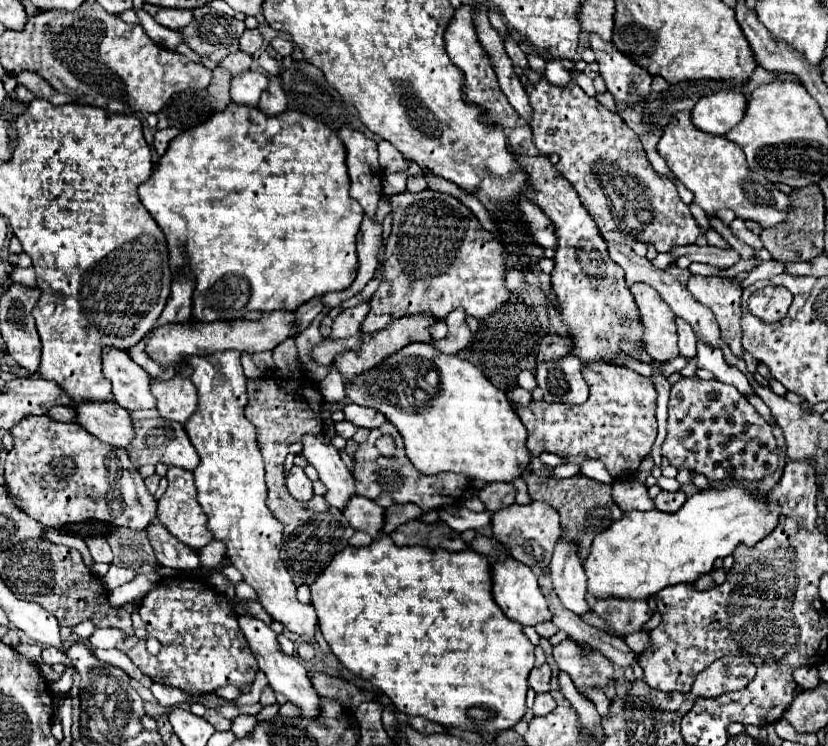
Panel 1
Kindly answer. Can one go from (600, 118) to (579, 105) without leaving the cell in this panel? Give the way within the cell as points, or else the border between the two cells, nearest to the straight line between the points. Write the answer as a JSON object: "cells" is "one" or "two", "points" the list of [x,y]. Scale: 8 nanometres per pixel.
{"cells":"one","points":[[590,111]]}

